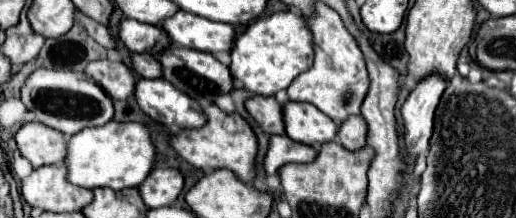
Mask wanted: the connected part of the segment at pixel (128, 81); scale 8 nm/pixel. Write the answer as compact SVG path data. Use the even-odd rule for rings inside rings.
M97 60L85 68L85 74L89 74L97 84L101 84L101 88L113 100L127 100L135 92L137 76L123 62Z

